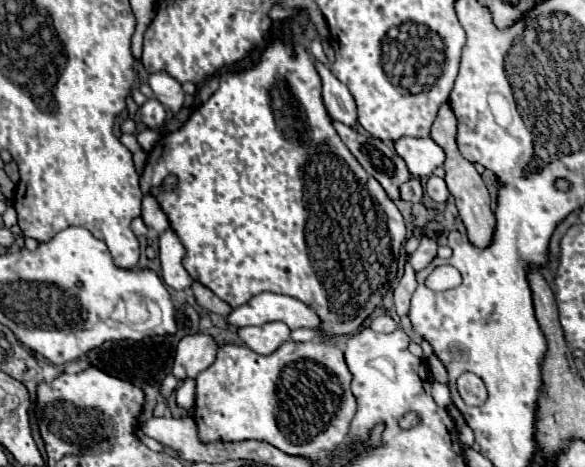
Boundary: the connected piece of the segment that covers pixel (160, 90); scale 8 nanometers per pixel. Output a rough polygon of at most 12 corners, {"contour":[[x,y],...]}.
{"contour":[[167,73],[149,75],[155,99],[173,115],[181,111],[183,89]]}

